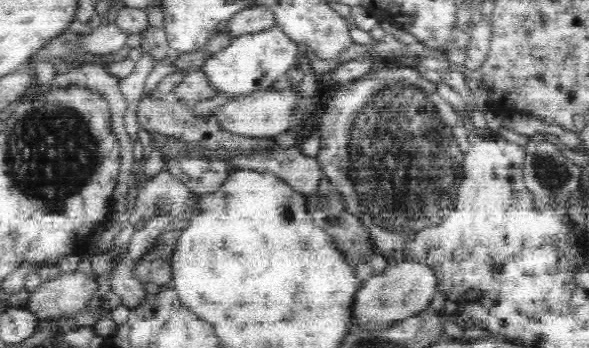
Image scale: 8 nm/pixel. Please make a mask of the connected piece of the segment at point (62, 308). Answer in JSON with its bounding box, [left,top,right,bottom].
[26,269,99,321]

